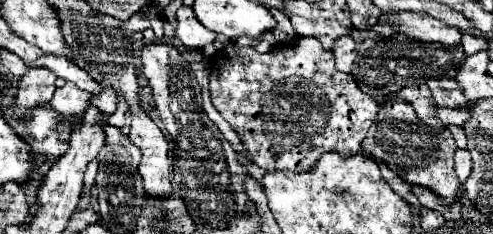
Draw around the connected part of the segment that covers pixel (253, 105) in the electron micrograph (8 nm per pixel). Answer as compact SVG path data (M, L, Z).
M299 36L295 38L293 42L289 44L275 44L269 52L257 52L253 46L233 46L229 44L227 48L219 50L213 58L211 58L211 100L213 100L213 106L219 110L219 114L231 124L231 128L237 132L241 144L245 146L249 158L261 166L263 170L273 170L273 168L281 168L281 170L309 170L309 166L313 166L313 162L317 162L317 158L321 158L321 154L325 152L331 152L331 150L337 150L341 156L351 156L351 154L357 154L361 152L361 140L365 138L369 126L373 124L375 116L377 116L377 102L367 96L355 82L355 78L351 74L345 74L345 72L339 72L335 68L335 56L331 50L325 50L321 46L321 42L313 36Z

